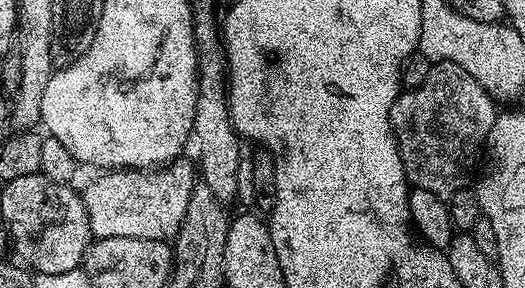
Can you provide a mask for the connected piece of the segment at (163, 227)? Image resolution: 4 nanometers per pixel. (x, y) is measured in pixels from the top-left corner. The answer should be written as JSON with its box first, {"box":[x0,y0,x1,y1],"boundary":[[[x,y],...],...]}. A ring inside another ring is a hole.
{"box":[82,161,198,239],"boundary":[[[184,161],[170,162],[155,172],[109,170],[97,173],[97,178],[82,190],[93,239],[110,236],[175,239],[190,204],[190,192],[194,192],[198,184],[198,174],[193,163],[191,166]]]}

